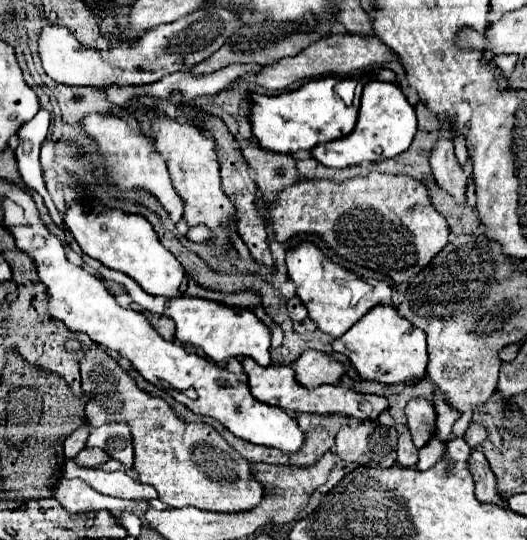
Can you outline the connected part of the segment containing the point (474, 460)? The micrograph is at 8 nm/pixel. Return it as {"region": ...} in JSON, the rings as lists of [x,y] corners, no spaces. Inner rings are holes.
{"region":[[[479,450],[471,452],[469,470],[471,470],[473,480],[475,480],[475,496],[477,496],[477,500],[479,502],[489,502],[489,504],[503,506],[503,498],[495,490],[495,486],[497,486],[495,474],[491,472],[491,468],[489,468],[483,452],[479,452]]]}

